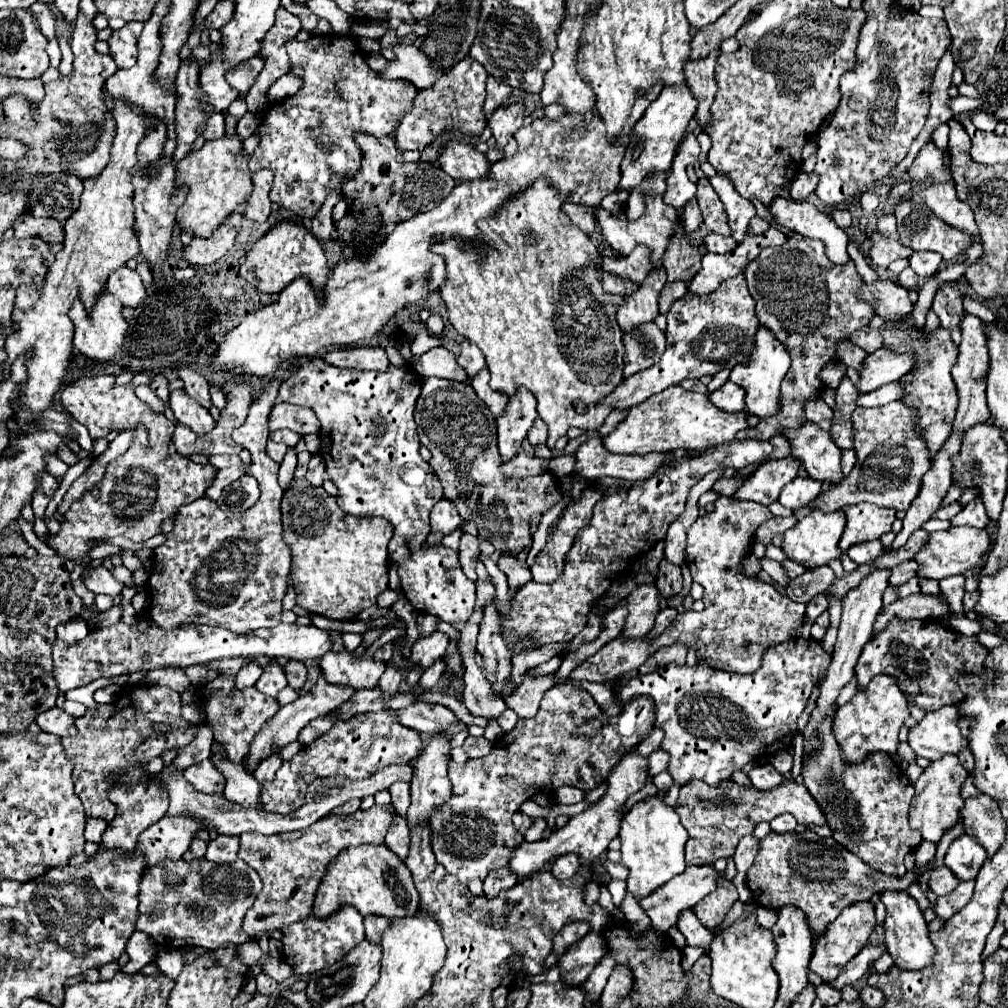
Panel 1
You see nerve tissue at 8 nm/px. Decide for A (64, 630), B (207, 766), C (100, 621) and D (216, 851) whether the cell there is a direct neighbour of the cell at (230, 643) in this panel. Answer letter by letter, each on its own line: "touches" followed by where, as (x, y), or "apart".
A: touches (74, 643)
B: apart
C: touches (105, 626)
D: apart

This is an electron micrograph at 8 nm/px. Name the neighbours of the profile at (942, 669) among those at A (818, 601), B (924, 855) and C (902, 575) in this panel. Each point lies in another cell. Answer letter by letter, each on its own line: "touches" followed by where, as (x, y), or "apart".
A: apart
B: apart
C: apart

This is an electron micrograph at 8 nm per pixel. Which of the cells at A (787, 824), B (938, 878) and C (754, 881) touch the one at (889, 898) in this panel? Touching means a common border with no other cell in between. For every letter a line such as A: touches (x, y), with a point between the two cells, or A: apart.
A: apart
B: apart
C: touches (893, 889)

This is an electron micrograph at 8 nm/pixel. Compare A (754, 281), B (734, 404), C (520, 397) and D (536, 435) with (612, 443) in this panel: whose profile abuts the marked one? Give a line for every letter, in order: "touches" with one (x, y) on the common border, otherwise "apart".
A: touches (740, 430)
B: touches (721, 408)
C: apart
D: apart

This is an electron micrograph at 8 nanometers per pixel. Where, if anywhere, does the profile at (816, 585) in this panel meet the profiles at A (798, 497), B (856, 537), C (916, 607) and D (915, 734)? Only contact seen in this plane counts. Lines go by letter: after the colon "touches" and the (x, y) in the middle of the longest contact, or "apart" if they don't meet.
A: apart
B: apart
C: apart
D: apart

